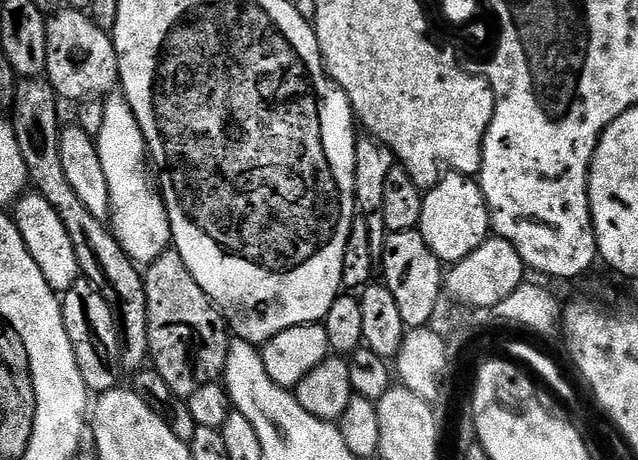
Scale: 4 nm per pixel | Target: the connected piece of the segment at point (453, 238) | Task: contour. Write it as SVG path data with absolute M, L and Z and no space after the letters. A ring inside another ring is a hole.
M449 171L423 193L422 218L418 225L421 238L445 265L459 264L489 239L492 214L479 183L471 176Z

